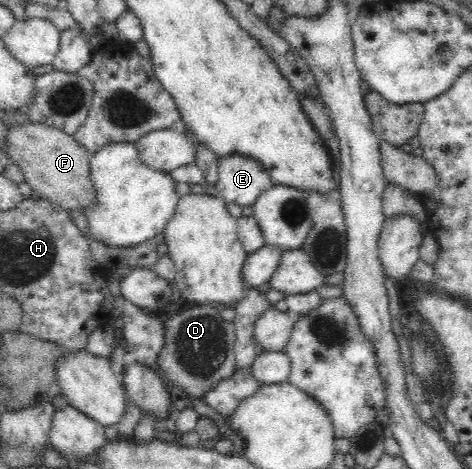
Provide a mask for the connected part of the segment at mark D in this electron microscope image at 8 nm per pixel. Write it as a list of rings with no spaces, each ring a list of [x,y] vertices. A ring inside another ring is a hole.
[[[197,304],[197,307],[185,309],[169,317],[164,323],[164,344],[158,355],[159,369],[163,377],[173,381],[185,393],[199,399],[202,399],[203,394],[213,389],[220,381],[229,377],[236,370],[237,365],[234,352],[236,340],[234,324],[227,322],[217,309],[209,305]]]

